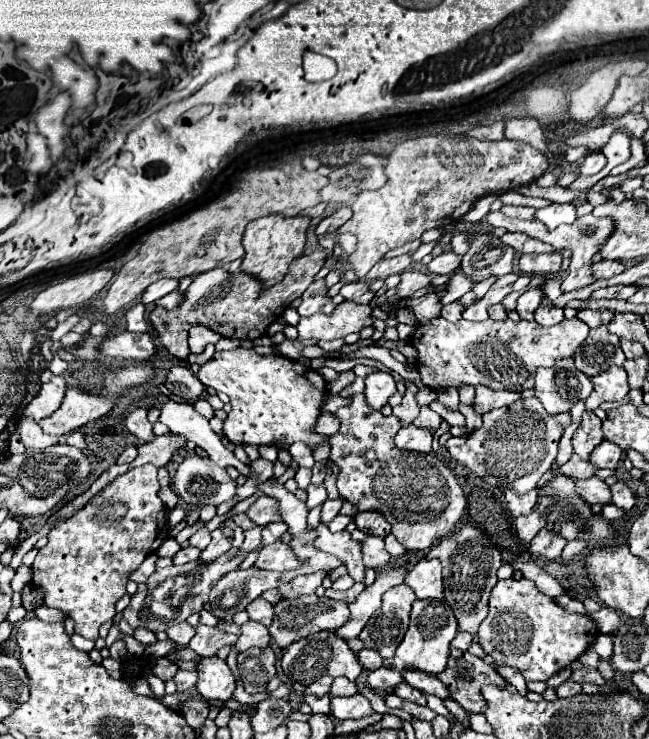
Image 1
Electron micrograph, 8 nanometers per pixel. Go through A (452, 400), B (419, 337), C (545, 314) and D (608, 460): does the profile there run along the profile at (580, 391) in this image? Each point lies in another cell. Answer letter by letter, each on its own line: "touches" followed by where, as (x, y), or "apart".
A: apart
B: touches (548, 367)
C: apart
D: apart

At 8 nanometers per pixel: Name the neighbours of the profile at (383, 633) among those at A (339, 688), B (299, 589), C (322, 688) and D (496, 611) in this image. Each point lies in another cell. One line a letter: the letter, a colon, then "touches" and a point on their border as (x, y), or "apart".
A: apart
B: apart
C: apart
D: apart

